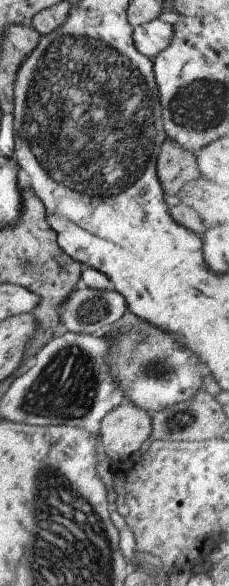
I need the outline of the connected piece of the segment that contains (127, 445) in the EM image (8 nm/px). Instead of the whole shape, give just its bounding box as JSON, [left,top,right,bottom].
[100,399,153,463]

